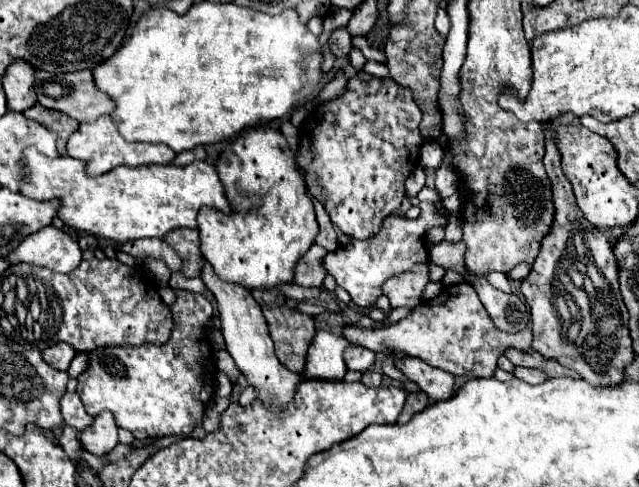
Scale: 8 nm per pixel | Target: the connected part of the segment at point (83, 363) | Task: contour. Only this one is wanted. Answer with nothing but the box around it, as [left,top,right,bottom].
[68,353,90,377]

